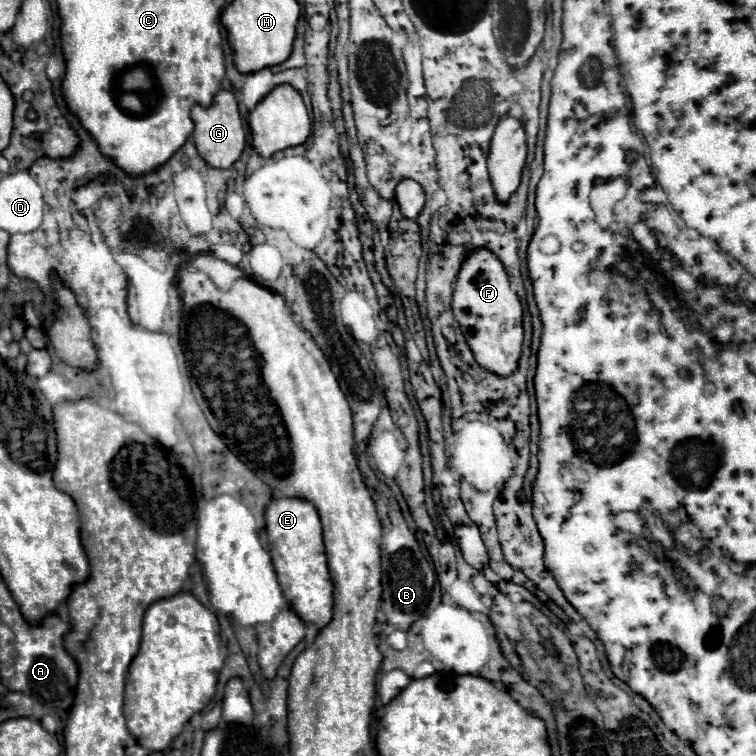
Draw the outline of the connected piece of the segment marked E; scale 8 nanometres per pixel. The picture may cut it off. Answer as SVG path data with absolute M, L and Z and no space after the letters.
M279 498L271 500L271 504L267 506L265 520L267 520L269 554L283 596L305 624L315 624L317 628L327 626L333 608L333 584L327 570L327 558L325 558L323 534L317 510L313 508L313 504L301 498Z

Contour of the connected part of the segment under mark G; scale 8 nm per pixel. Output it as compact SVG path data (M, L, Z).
M229 90L217 92L215 98L213 98L213 104L209 108L193 106L191 120L195 122L193 142L195 142L201 158L211 168L231 168L239 160L239 156L245 148L245 130L243 130L243 124L241 124L241 116L239 116L237 100L235 100L233 92L229 92Z

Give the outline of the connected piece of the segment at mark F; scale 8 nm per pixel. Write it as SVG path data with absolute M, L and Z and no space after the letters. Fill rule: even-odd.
M477 248L465 258L453 292L453 314L479 366L501 378L517 370L523 346L521 302L509 286L503 264L489 250Z

